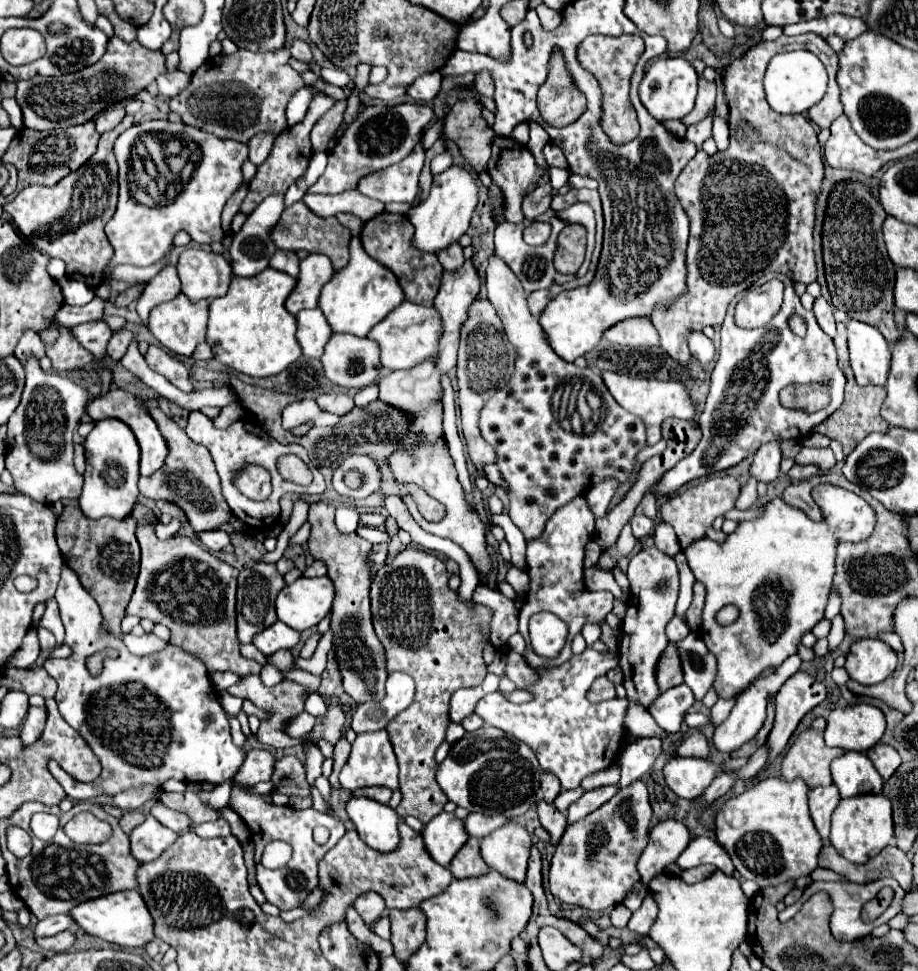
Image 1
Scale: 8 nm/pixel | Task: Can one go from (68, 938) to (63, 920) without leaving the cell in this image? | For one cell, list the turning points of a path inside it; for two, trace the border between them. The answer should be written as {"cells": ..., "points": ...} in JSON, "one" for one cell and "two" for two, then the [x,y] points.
{"cells":"two","points":[[36,938],[54,936],[58,933],[64,932],[65,930],[72,929]]}

